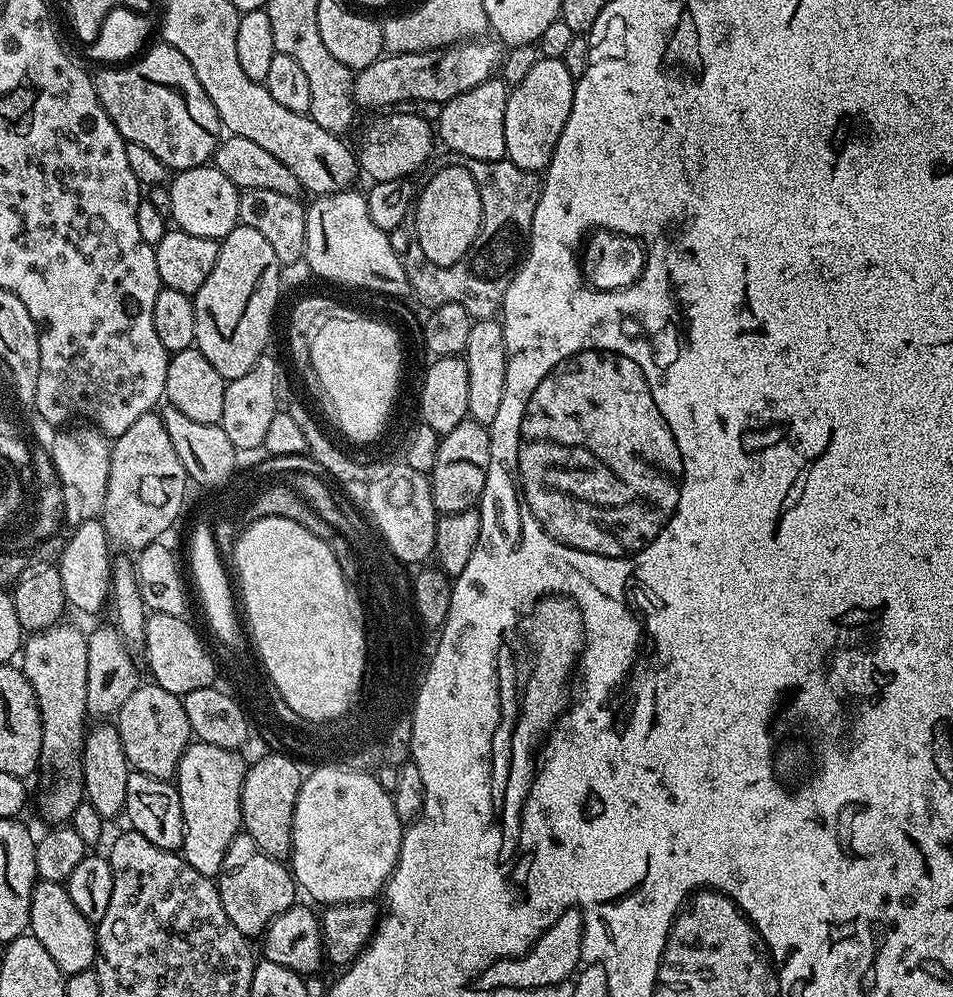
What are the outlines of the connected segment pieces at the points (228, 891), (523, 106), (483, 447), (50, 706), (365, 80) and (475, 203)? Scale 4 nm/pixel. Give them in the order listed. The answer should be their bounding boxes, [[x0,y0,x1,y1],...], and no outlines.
[[218,834,298,938],[503,56,575,173],[430,418,492,513],[22,622,88,826],[352,38,502,110],[412,162,481,265]]

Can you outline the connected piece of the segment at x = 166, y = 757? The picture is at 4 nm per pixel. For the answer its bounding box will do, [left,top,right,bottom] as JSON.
[114,682,193,781]

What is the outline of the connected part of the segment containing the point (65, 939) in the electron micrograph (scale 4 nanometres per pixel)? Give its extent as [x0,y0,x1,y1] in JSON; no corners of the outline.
[30,880,96,977]

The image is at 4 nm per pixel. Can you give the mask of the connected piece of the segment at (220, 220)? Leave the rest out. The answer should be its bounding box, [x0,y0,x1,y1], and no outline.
[168,163,241,241]

